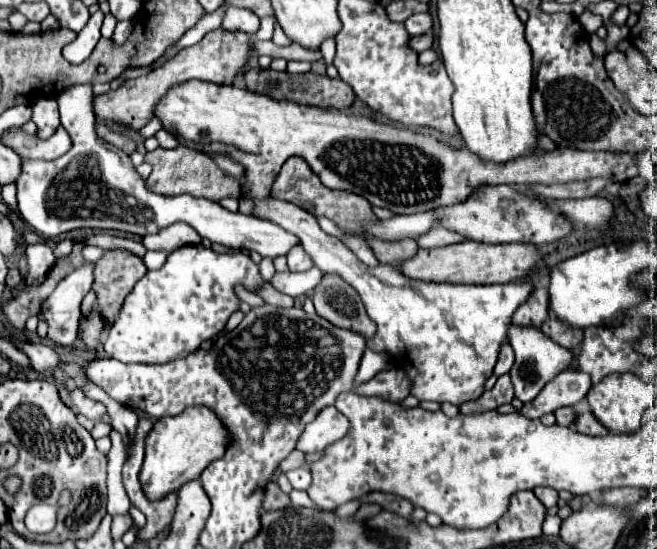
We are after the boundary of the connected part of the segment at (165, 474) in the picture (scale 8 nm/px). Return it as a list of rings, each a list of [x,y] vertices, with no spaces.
[[[204,406],[186,408],[180,416],[166,416],[156,420],[154,428],[146,436],[146,456],[140,472],[142,490],[148,498],[158,500],[170,492],[180,490],[182,484],[200,478],[202,470],[216,458],[224,456],[226,444],[232,442],[232,434],[226,430],[224,422],[216,418],[216,412]]]

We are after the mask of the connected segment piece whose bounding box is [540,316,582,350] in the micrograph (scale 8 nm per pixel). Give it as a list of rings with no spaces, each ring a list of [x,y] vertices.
[[[550,316],[540,328],[542,328],[542,332],[546,332],[546,336],[550,340],[554,340],[556,344],[560,344],[568,350],[576,348],[582,342],[582,330],[578,330],[574,326],[568,326],[566,322],[558,320],[556,316]]]

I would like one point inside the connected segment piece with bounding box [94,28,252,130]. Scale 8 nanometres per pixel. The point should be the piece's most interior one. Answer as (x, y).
(220, 56)

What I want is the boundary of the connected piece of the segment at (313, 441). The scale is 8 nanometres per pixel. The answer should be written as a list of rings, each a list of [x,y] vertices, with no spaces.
[[[328,406],[324,410],[320,410],[318,416],[314,418],[314,422],[310,422],[306,426],[306,430],[302,432],[302,436],[296,444],[296,450],[304,452],[304,454],[324,452],[326,446],[334,444],[348,432],[348,426],[350,426],[348,418],[344,414],[340,414],[334,406]]]

